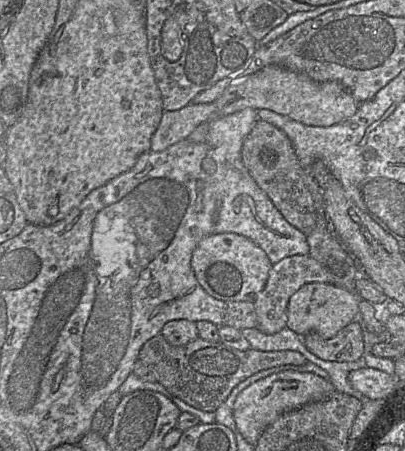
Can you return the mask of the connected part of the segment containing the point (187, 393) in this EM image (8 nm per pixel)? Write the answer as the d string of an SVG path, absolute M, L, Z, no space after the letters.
M161 334L145 342L138 359L155 371L157 382L173 396L204 412L215 412L235 386L257 372L281 365L302 366L308 362L297 351L238 350L199 337L185 345L173 346Z

